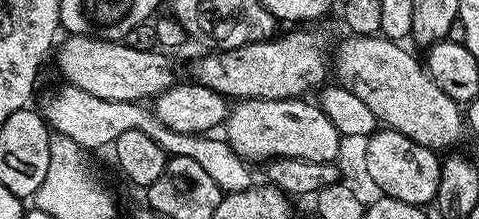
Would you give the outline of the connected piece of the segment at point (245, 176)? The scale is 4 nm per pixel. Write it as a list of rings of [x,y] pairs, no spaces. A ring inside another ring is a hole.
[[[61,85],[62,88],[48,94],[38,103],[38,109],[44,115],[45,122],[55,133],[63,138],[74,140],[74,144],[83,146],[85,151],[100,150],[111,147],[113,142],[122,136],[122,132],[137,130],[146,132],[150,140],[155,140],[171,157],[186,156],[193,158],[202,169],[214,179],[224,194],[233,194],[249,190],[254,184],[253,167],[245,159],[240,158],[223,137],[203,138],[200,132],[174,132],[162,120],[158,120],[147,105],[140,102],[123,102],[122,100],[106,100],[98,96],[90,96],[90,92],[82,92],[82,88]]]

